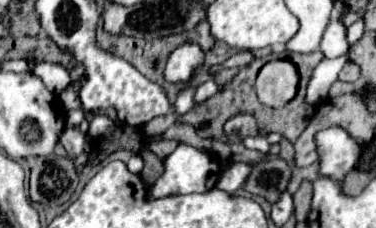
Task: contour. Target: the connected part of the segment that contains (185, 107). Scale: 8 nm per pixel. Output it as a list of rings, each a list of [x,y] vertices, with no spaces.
[[[187,85],[185,89],[181,89],[177,99],[175,99],[175,111],[177,113],[187,113],[195,105],[193,97],[195,97],[195,87],[193,85]]]

